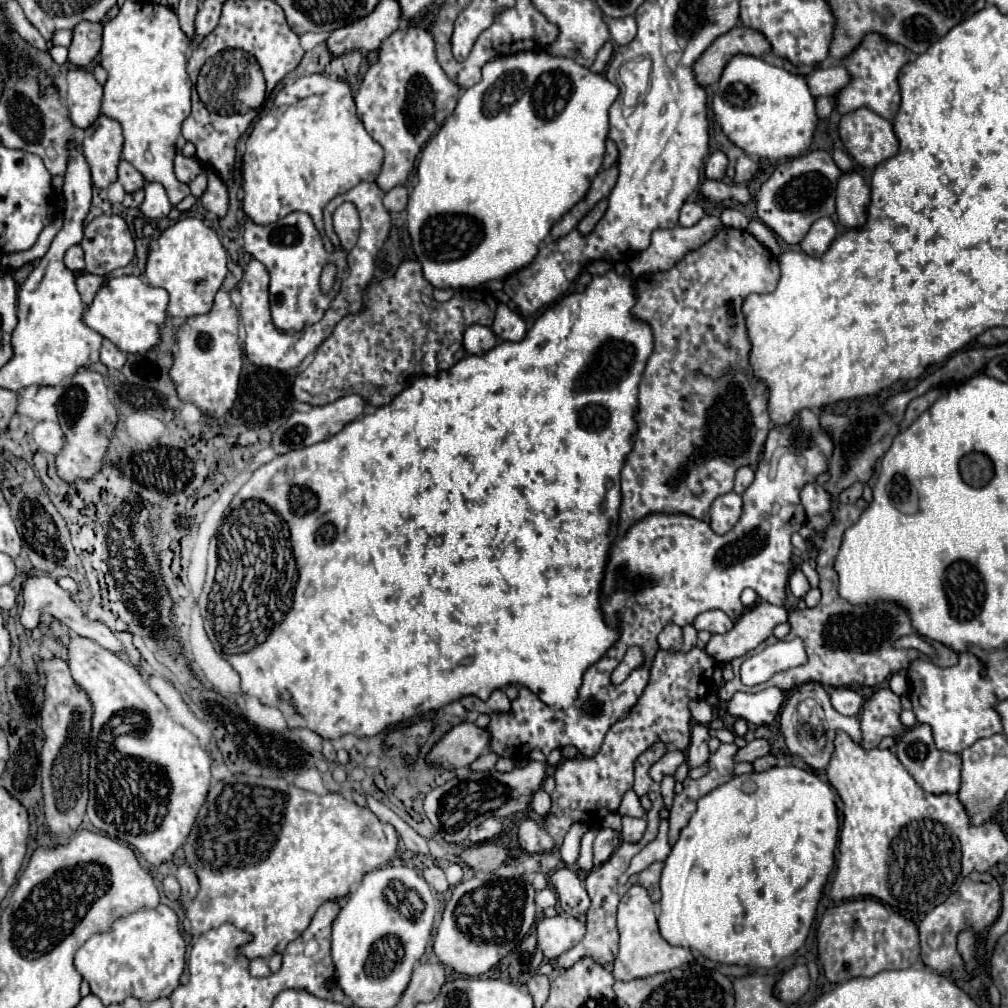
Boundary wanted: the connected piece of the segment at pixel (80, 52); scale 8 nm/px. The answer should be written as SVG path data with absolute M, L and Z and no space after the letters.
M81 22L73 30L73 42L69 46L69 62L77 68L87 68L101 50L101 32L99 22Z

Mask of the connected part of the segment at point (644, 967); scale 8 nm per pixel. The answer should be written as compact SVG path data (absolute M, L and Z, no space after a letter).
M631 886L627 894L621 898L617 906L617 929L619 932L619 952L615 958L613 976L615 980L629 982L635 978L649 978L659 972L667 972L673 968L681 968L685 964L693 964L691 950L671 946L665 942L657 930L657 918L653 912L653 902L647 896L643 886Z

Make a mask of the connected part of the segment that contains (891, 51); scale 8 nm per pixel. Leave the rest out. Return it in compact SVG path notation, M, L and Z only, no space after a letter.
M869 34L865 36L863 44L859 50L855 50L851 56L843 60L843 66L851 74L851 82L839 92L837 96L837 110L841 114L849 114L857 108L869 108L883 116L885 120L893 120L897 116L899 104L901 104L901 94L899 94L899 70L911 60L911 52L903 48L901 44L891 44L885 42L879 34Z

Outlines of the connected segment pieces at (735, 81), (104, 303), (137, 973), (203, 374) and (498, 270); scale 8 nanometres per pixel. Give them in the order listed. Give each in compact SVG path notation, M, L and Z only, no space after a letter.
M735 56L723 70L719 80L719 90L713 96L713 112L717 122L723 128L723 134L739 148L743 148L751 157L759 160L783 161L805 153L817 128L815 98L811 96L803 76L791 74L783 68L767 64L763 58L755 56Z
M119 276L107 280L105 286L97 292L93 304L85 308L83 322L91 330L109 338L125 354L149 352L149 348L155 348L161 342L159 330L167 318L167 304L169 304L167 290L149 286L145 278L139 276Z
M159 904L157 908L139 908L129 916L117 918L109 932L93 934L77 950L73 964L103 1006L123 1004L129 996L145 1004L171 996L185 968L185 940L179 932L175 910Z
M219 290L209 314L187 318L177 330L177 352L171 368L171 378L177 384L177 394L183 402L193 402L205 416L223 416L231 410L237 398L241 374L241 346L237 336L237 308L225 290Z
M531 50L531 52L511 54L511 56L497 56L483 66L483 80L463 92L455 112L445 120L441 130L423 148L421 160L417 166L419 184L413 188L409 196L407 226L411 234L413 252L417 254L417 260L423 266L425 278L435 288L475 288L489 280L505 280L509 274L527 266L533 260L533 256L539 252L541 242L547 238L551 226L585 196L593 176L597 176L605 156L607 112L613 100L617 98L617 94L619 94L619 88L611 84L603 74L595 74L589 68L577 64L573 58L553 56L547 50Z

